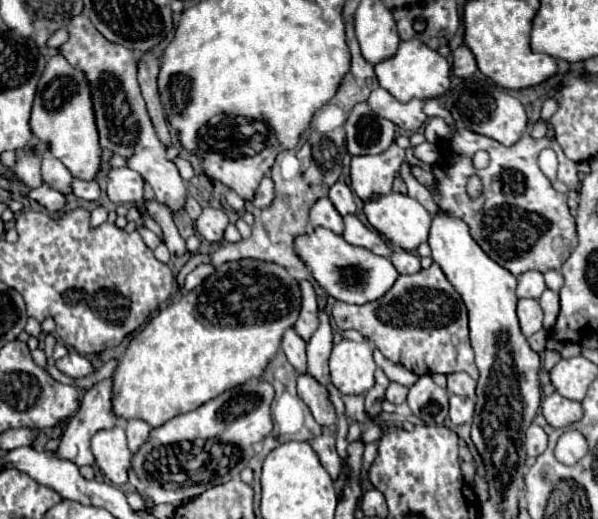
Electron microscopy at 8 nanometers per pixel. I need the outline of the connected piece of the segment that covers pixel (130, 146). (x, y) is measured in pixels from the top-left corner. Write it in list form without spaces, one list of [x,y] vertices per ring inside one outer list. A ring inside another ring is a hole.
[[[75,16],[69,26],[69,40],[61,46],[61,54],[87,74],[93,92],[93,104],[97,114],[99,140],[103,148],[113,150],[115,154],[127,158],[127,166],[137,170],[147,184],[151,184],[157,202],[167,204],[173,212],[183,208],[185,202],[185,184],[179,176],[179,170],[173,162],[167,160],[163,144],[157,140],[155,128],[145,108],[145,100],[137,82],[137,62],[129,48],[113,44],[93,28],[87,16]]]

